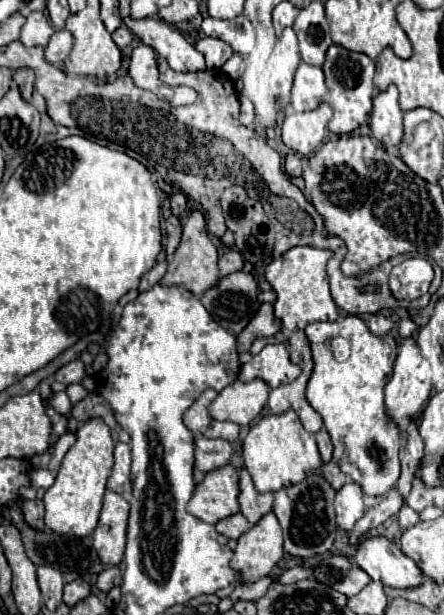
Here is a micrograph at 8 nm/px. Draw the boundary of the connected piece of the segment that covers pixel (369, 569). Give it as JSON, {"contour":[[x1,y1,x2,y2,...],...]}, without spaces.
{"contour":[[385,536,363,538,355,548,353,560,371,580,381,580,385,586,415,588,427,580,415,562]]}

